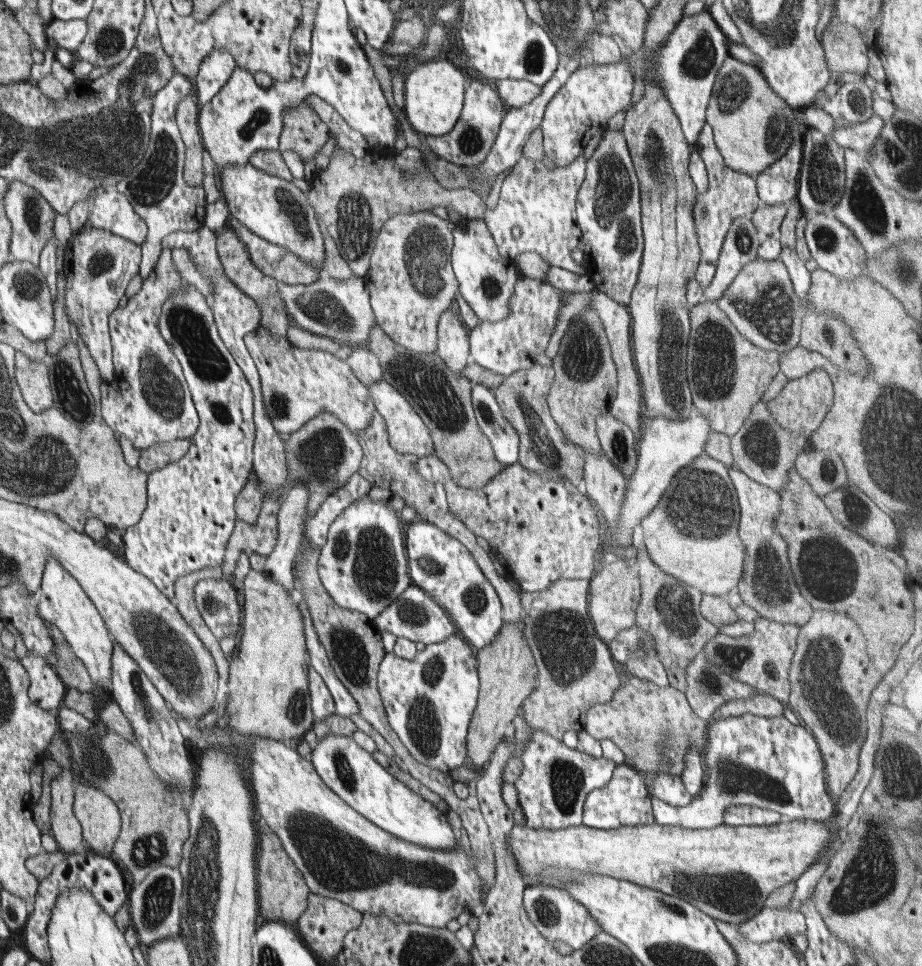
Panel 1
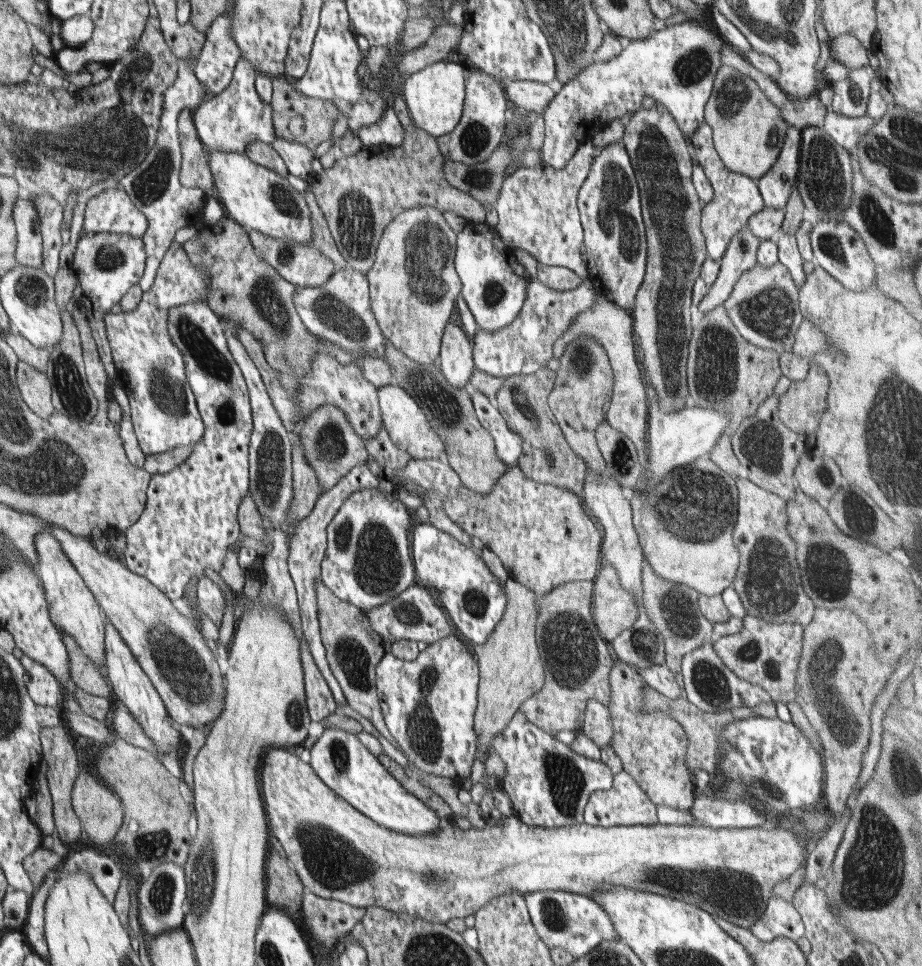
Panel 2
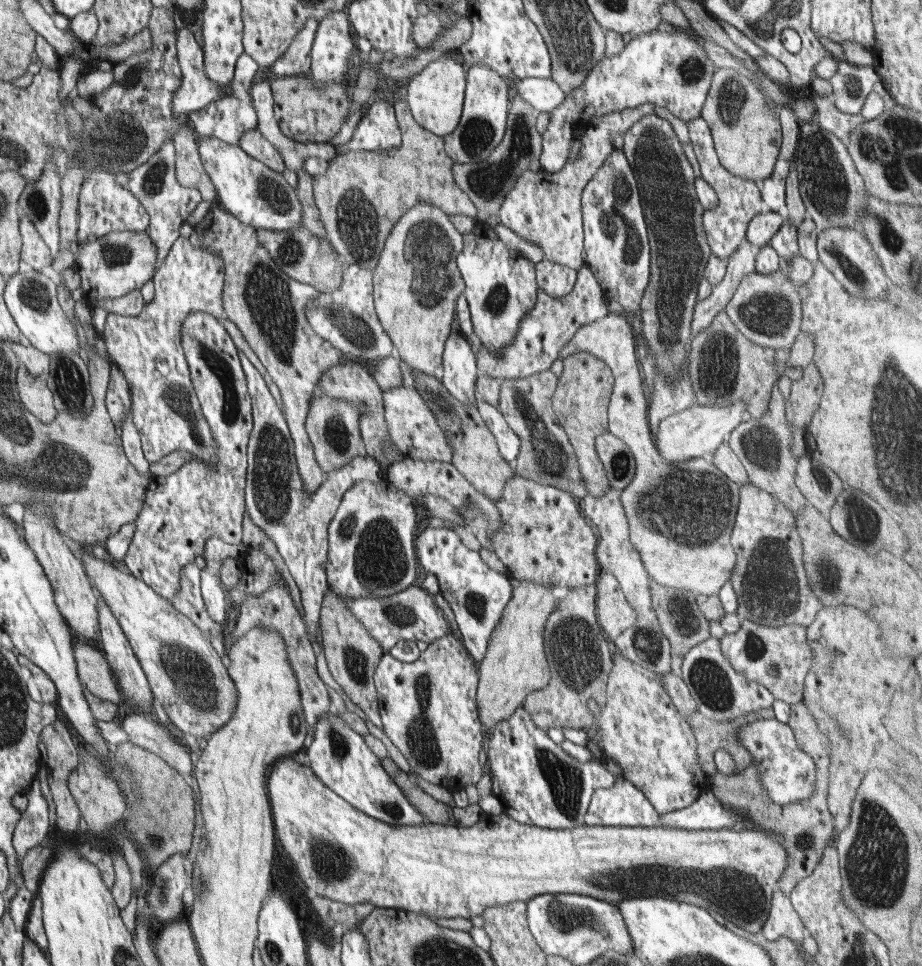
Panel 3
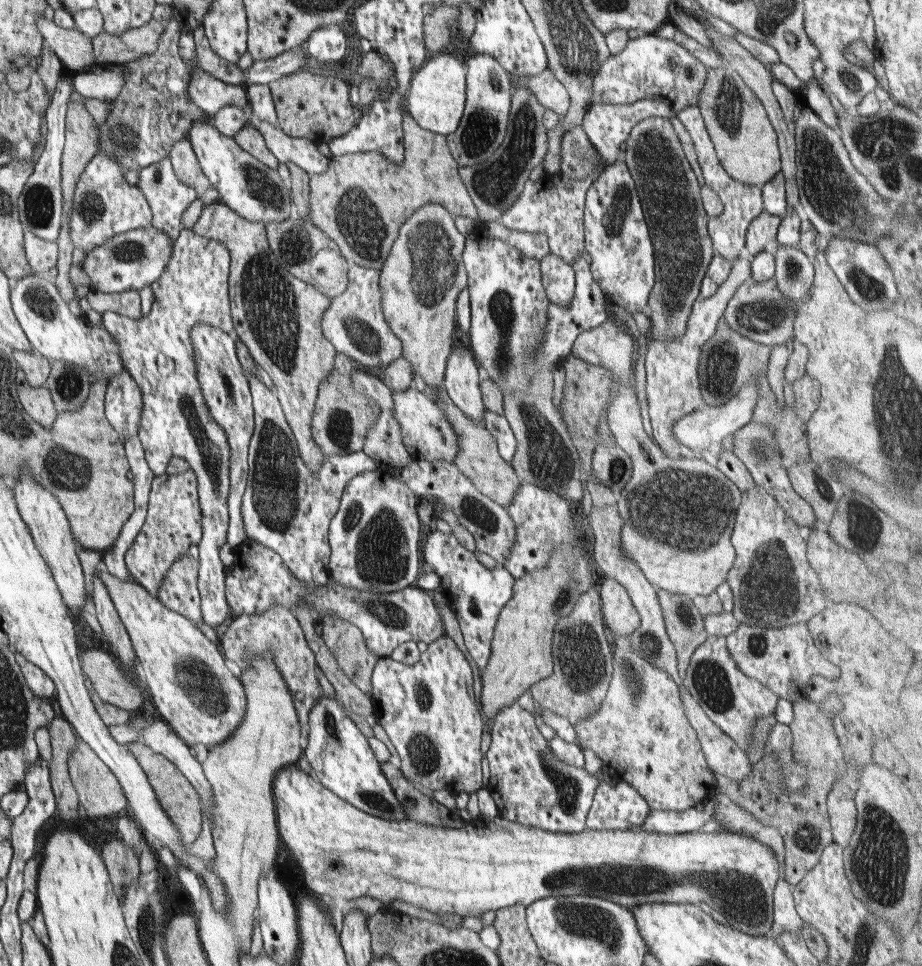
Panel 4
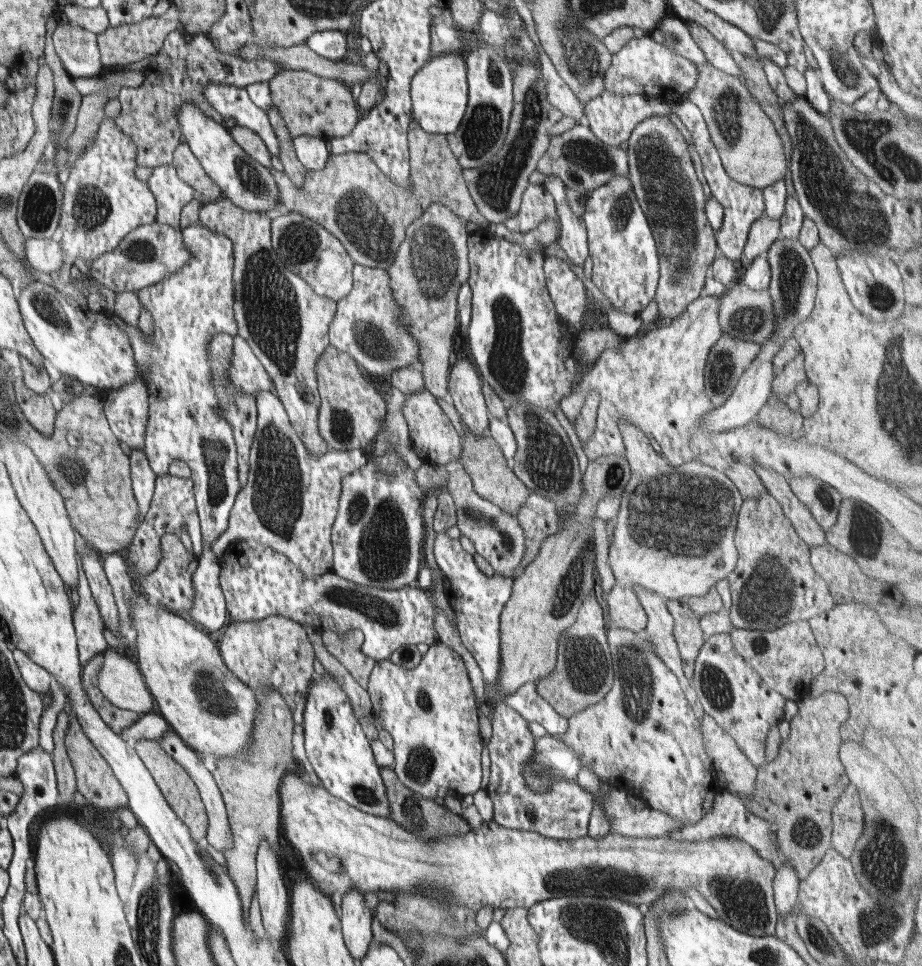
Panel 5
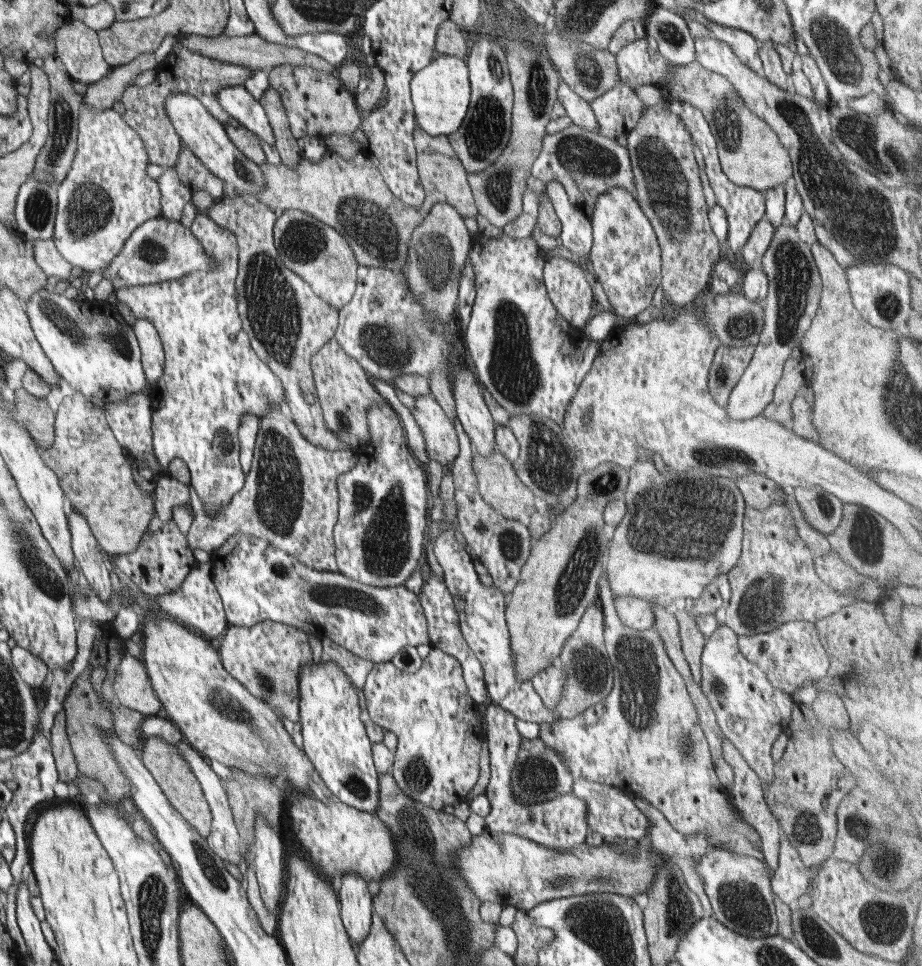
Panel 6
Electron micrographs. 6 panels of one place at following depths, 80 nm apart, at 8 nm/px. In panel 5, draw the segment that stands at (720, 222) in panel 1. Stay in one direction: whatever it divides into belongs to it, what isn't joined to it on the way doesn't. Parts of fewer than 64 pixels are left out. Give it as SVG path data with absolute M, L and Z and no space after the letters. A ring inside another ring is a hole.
M688 99L681 100L677 103L670 104L671 110L680 118L684 126L692 134L695 149L700 156L703 164L703 172L706 180L711 188L711 193L714 199L723 207L723 220L720 231L714 233L717 250L724 255L728 260L734 262L741 262L743 256L743 249L745 248L747 237L752 228L752 224L765 213L765 204L763 198L763 191L754 188L753 186L743 185L732 180L721 163L718 151L711 139L705 118L701 110Z

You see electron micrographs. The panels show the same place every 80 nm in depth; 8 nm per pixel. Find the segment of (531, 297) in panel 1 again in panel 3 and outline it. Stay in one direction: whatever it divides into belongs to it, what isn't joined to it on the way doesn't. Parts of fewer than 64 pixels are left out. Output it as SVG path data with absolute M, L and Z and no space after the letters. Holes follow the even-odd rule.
M586 264L578 272L578 276L574 288L562 298L552 298L539 288L537 303L521 320L516 337L500 353L490 353L488 349L484 349L484 345L480 345L476 356L477 366L486 370L490 377L504 380L522 379L548 370L552 362L559 358L560 351L576 335L576 330L589 322L604 318L604 315L609 312L604 301L605 294Z

